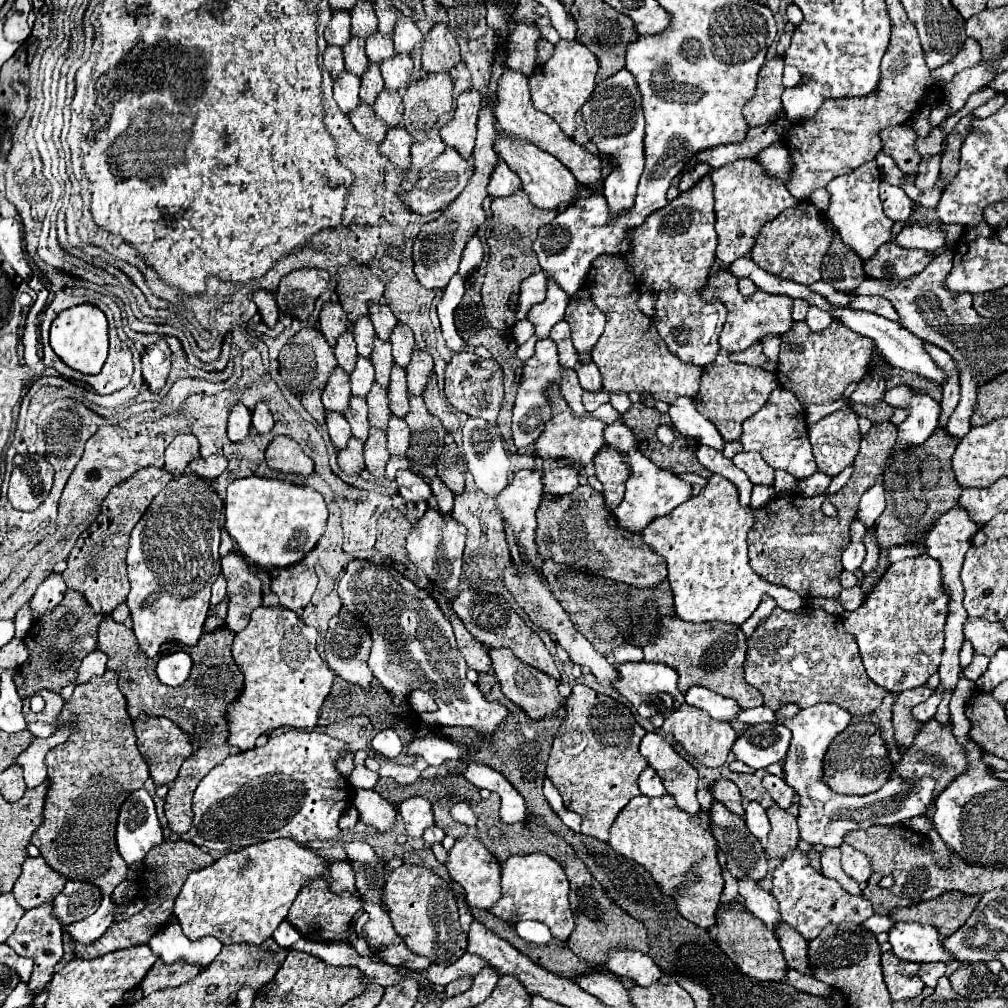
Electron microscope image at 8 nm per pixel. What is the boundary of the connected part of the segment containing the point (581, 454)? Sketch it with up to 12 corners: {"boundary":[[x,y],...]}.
{"boundary":[[547,387],[553,415],[535,441],[541,459],[571,459],[585,467],[605,445],[607,425],[575,417]]}

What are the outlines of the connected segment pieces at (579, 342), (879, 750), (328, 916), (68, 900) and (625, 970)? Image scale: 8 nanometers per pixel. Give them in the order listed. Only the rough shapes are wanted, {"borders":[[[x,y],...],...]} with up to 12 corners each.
{"borders":[[[587,287],[569,301],[565,321],[579,353],[589,353],[605,317]],[[871,719],[827,749],[823,781],[867,795],[891,779],[887,743]],[[327,877],[299,891],[285,919],[303,939],[347,941],[361,901]],[[67,881],[55,897],[61,923],[97,911],[101,891],[85,881]],[[611,951],[607,969],[641,987],[663,975],[649,955]]]}

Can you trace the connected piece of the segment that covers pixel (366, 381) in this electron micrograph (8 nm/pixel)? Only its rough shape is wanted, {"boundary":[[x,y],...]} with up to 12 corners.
{"boundary":[[357,355],[351,393],[365,397],[375,373],[367,357]]}

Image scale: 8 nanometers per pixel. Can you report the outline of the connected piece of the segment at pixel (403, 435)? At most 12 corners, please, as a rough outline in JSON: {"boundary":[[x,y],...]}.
{"boundary":[[391,415],[387,443],[391,455],[409,449],[409,427],[405,419]]}

